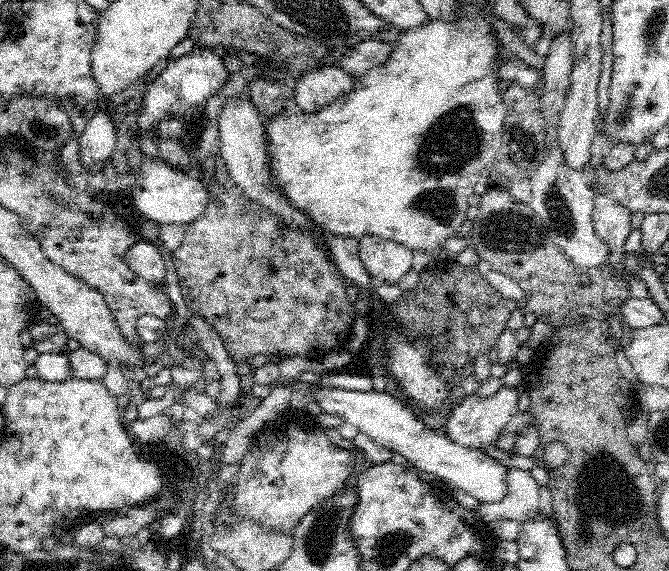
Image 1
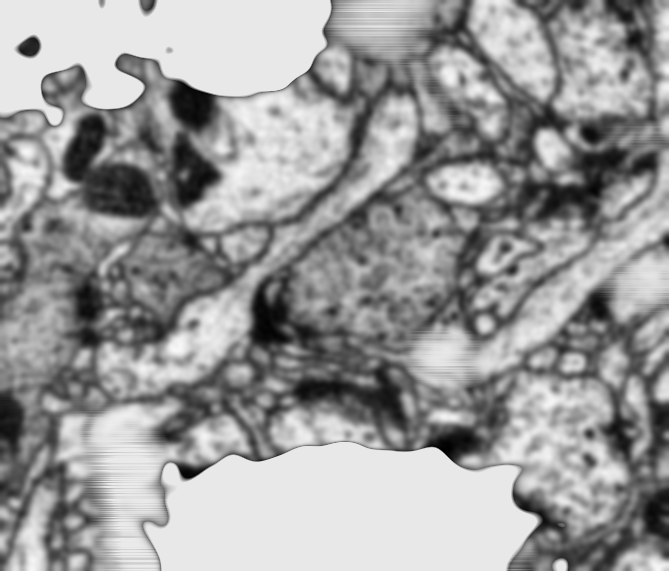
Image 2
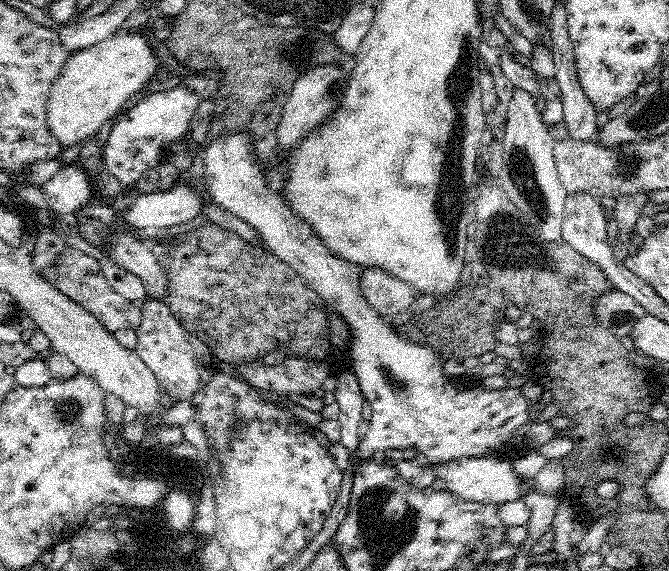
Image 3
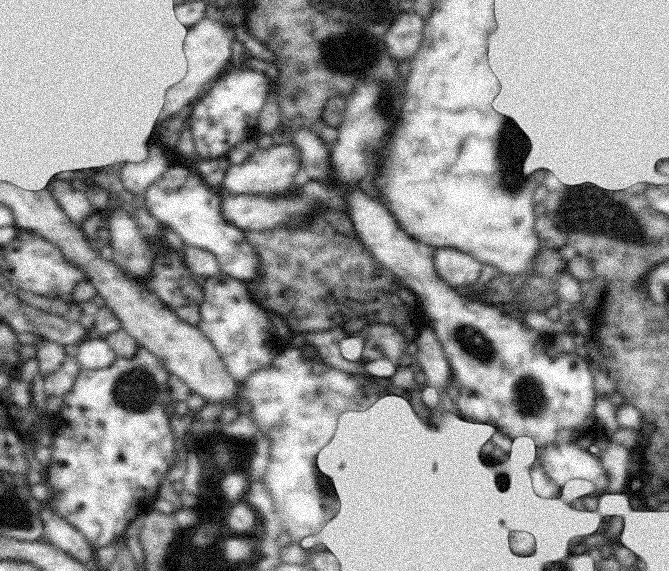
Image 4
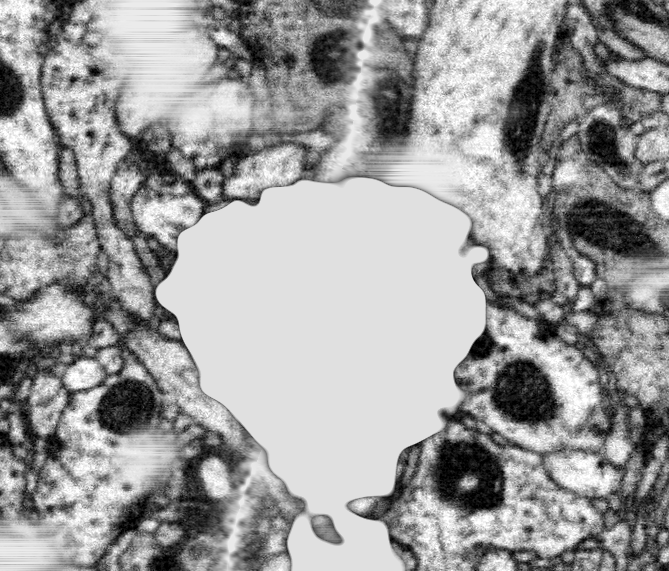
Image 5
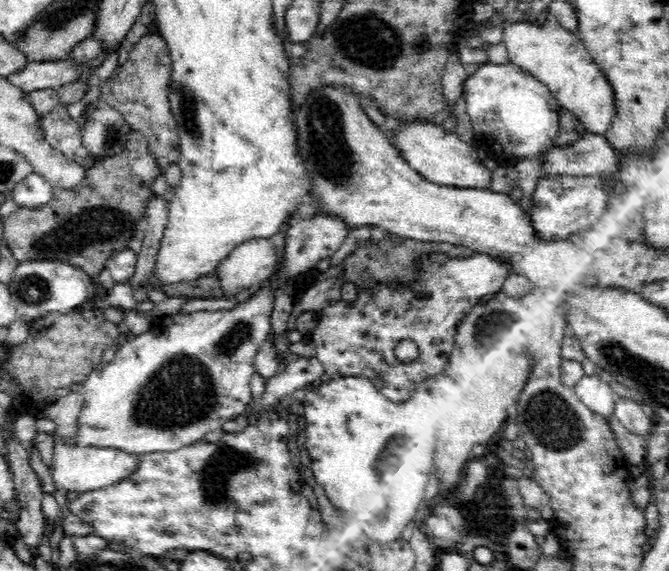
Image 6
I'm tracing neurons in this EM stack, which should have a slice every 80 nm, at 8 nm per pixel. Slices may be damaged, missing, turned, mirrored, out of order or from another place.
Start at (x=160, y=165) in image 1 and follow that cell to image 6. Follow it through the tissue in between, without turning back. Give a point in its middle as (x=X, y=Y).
(x=438, y=156)

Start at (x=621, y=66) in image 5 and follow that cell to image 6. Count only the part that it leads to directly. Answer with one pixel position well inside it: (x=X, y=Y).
(x=40, y=76)

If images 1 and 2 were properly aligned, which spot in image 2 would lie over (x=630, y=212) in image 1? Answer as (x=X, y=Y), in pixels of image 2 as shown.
(x=9, y=143)

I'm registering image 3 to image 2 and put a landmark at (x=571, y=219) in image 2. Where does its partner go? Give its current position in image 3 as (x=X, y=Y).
(x=57, y=246)

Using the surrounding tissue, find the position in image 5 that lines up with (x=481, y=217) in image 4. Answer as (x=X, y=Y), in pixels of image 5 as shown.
(x=486, y=204)

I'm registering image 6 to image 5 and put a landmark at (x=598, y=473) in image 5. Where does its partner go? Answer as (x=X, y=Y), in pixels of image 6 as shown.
(x=86, y=461)

